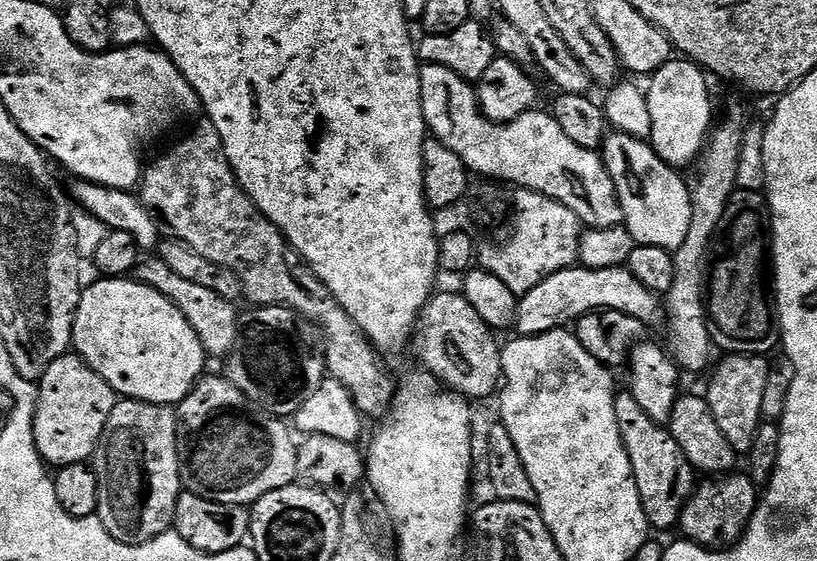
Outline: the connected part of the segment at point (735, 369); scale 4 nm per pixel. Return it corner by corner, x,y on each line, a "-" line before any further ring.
735,354
725,355
723,359
721,364
719,361
715,365
711,373
713,376
708,384
706,399
718,426
722,429
722,434
726,434
726,442
734,446
737,454
748,454
752,440
762,423
762,397
766,391
770,360
768,356
737,356

